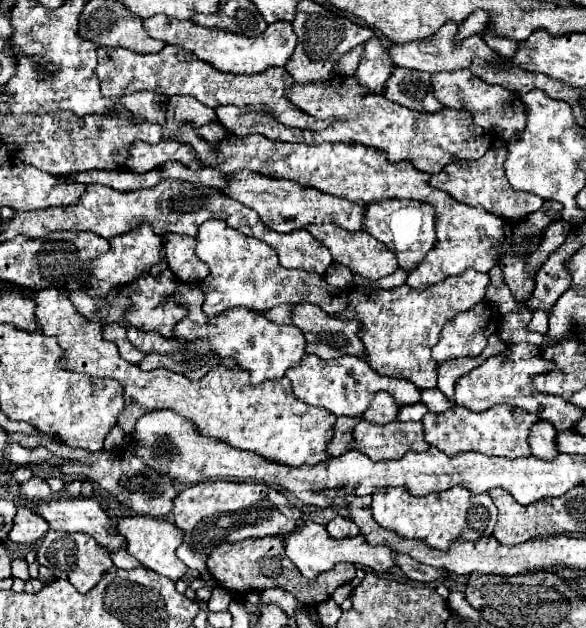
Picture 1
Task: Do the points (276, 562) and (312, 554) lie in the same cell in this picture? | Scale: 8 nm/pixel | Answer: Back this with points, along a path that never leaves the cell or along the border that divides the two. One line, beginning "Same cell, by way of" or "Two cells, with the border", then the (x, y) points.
Two cells, with the border (282, 541), (284, 542), (285, 556), (294, 562), (294, 565), (304, 576)

